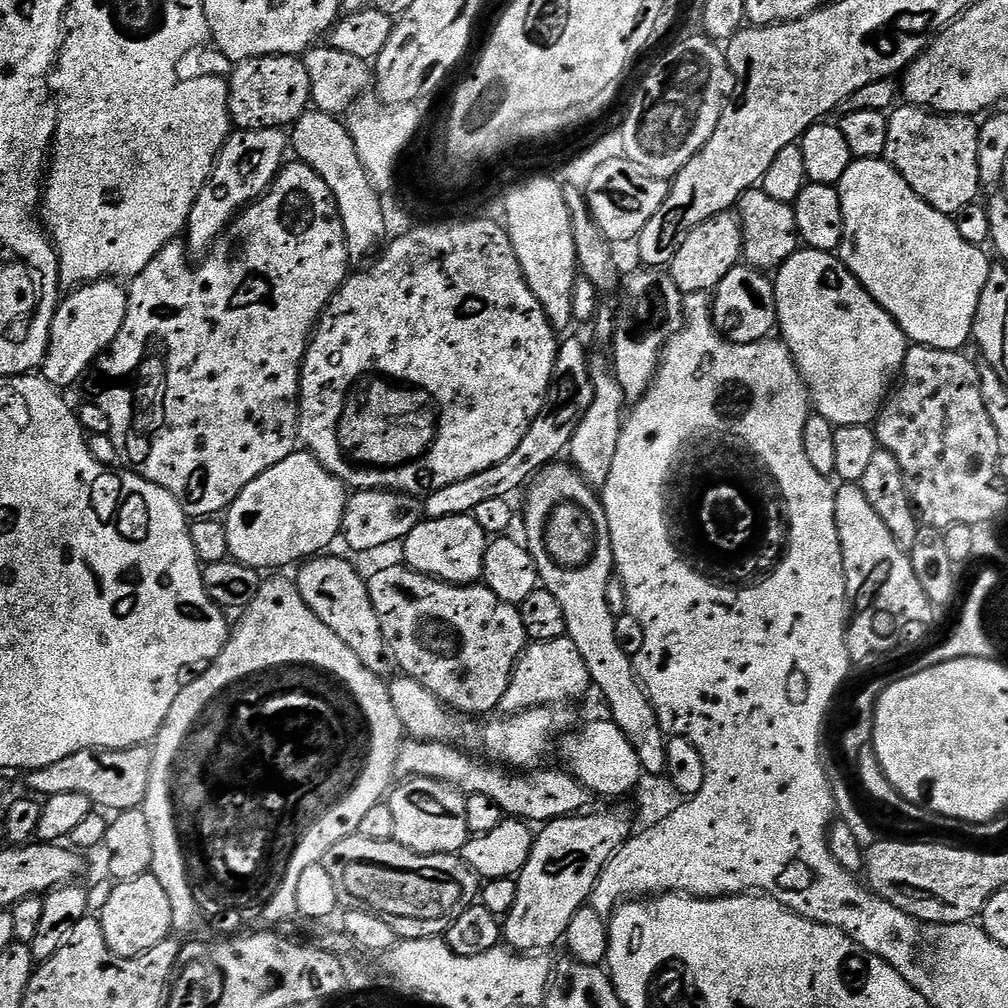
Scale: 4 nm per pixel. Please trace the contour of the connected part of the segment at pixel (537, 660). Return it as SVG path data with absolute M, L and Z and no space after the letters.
M564 637L549 643L532 642L516 661L502 708L505 713L515 714L530 708L562 706L573 703L572 700L582 697L588 690L590 692L591 688L586 662L572 639Z

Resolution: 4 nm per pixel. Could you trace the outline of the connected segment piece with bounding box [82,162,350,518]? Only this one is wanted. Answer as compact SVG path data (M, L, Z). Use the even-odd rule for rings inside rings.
M288 162L281 167L272 187L259 200L248 205L224 229L224 233L208 249L201 259L205 260L197 268L192 268L188 259L190 256L185 245L173 242L167 244L152 259L150 266L146 266L142 274L131 277L126 288L126 322L122 322L118 338L114 338L112 345L88 369L82 388L88 391L87 399L101 407L110 420L108 435L120 455L119 463L143 480L149 480L154 486L170 493L182 506L185 516L212 518L217 514L227 513L238 494L242 494L242 490L246 490L246 486L250 486L250 482L254 482L258 474L270 470L270 466L278 466L282 458L290 458L290 454L297 451L300 435L300 367L304 365L308 341L320 323L320 315L350 275L350 261L343 222L334 194L314 169L299 162Z

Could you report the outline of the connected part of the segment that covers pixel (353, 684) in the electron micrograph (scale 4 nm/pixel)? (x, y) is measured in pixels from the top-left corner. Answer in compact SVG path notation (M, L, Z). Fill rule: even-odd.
M272 574L261 579L258 594L254 594L254 602L239 613L240 621L235 621L222 654L197 680L189 680L174 698L174 706L170 706L170 714L166 714L166 722L160 727L154 743L151 745L152 765L150 766L150 786L144 799L142 809L150 824L153 839L153 862L151 875L158 878L162 890L170 898L172 911L172 930L178 934L183 927L191 923L192 916L200 916L200 876L204 876L204 856L208 856L208 876L212 876L212 884L216 884L216 872L220 872L220 860L224 864L236 864L232 872L244 880L244 876L252 876L252 872L264 872L264 868L280 868L280 896L276 896L276 908L272 908L272 916L284 916L291 921L297 915L298 881L302 878L305 864L319 864L323 861L330 846L338 846L342 839L355 835L360 829L362 818L375 804L381 803L389 795L396 776L396 759L398 750L406 739L402 722L398 718L398 710L394 710L394 702L390 698L390 690L385 677L366 670L362 662L358 662L358 654L306 606L302 594L298 590L295 579L284 577L284 574ZM192 884L196 884L196 904L192 904Z

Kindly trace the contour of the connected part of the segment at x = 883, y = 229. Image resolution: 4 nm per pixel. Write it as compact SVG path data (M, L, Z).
M883 158L875 160L853 159L846 174L842 174L838 191L842 202L842 218L844 219L844 241L840 244L838 255L844 261L844 265L856 276L856 281L895 318L896 325L904 331L905 336L913 345L937 348L938 351L960 352L964 348L963 344L972 340L972 323L978 310L978 298L982 298L982 286L986 286L986 278L992 269L990 259L988 260L989 253L979 244L966 242L966 238L962 238L962 234L958 234L955 219L934 210L934 206L927 204L913 190L910 182L906 182L906 178L902 178L902 174L898 174L898 170Z

